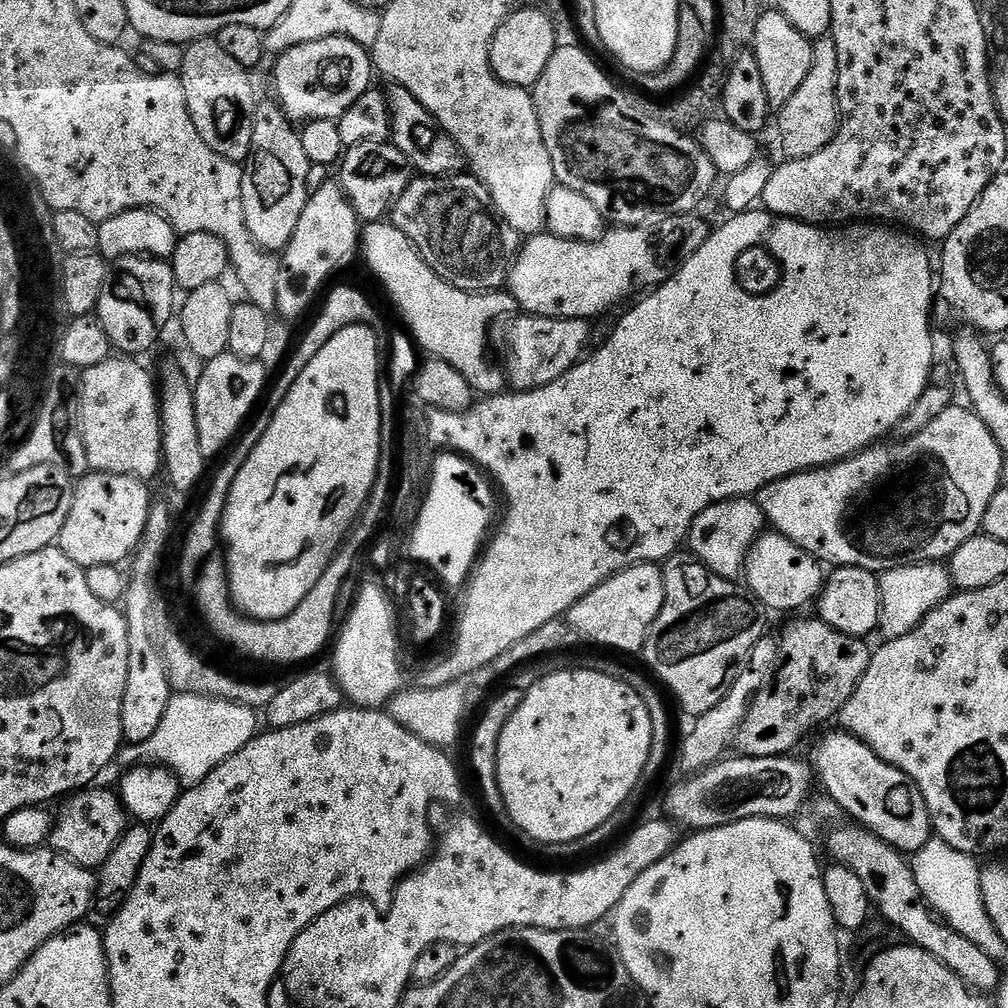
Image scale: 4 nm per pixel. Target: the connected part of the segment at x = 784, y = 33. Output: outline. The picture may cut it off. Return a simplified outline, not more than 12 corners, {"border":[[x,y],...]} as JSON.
{"border":[[761,11],[750,48],[768,105],[784,108],[812,65],[813,41]]}

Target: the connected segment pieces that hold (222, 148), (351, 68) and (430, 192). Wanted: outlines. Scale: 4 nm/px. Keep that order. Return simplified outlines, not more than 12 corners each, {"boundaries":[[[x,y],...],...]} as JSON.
{"boundaries":[[[214,38],[178,75],[214,154],[243,165],[258,107],[253,73]],[[335,36],[279,53],[293,122],[339,121],[373,87],[369,49]],[[471,174],[417,175],[390,223],[463,292],[508,282],[522,237]]]}

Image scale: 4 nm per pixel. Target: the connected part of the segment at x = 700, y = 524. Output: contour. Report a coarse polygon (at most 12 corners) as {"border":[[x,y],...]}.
{"border":[[755,499],[723,500],[694,518],[686,544],[735,581],[765,528]]}

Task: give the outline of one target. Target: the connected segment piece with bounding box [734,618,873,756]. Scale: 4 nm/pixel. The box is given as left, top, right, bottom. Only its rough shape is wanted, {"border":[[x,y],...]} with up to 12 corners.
{"border":[[825,620],[778,636],[780,662],[736,732],[791,753],[835,721],[873,649]]}

